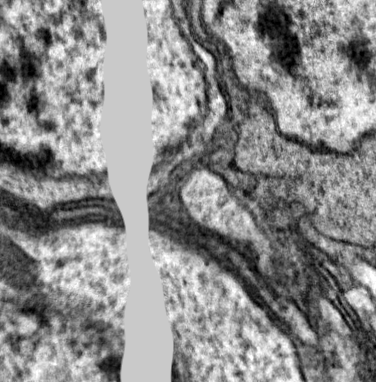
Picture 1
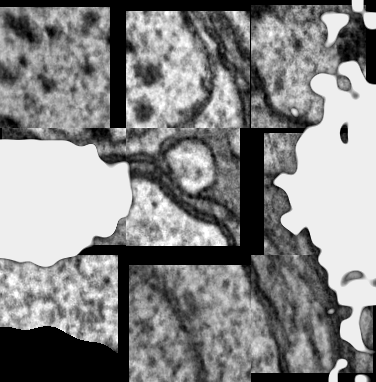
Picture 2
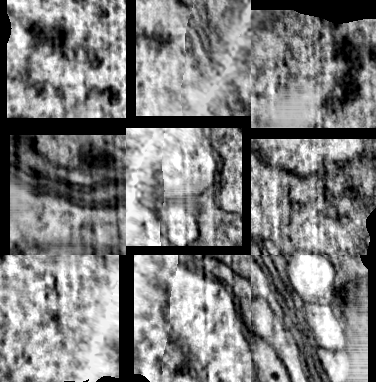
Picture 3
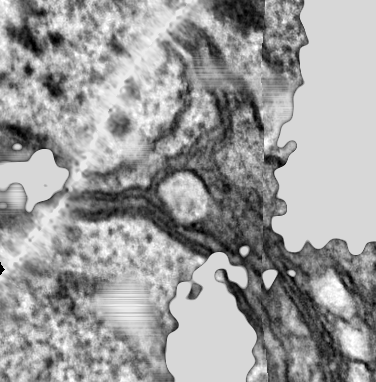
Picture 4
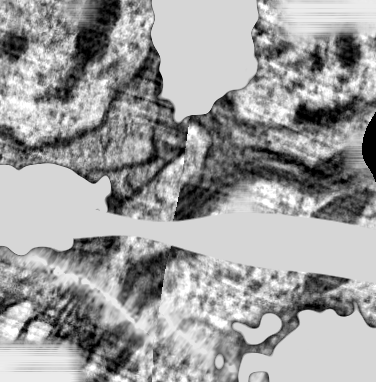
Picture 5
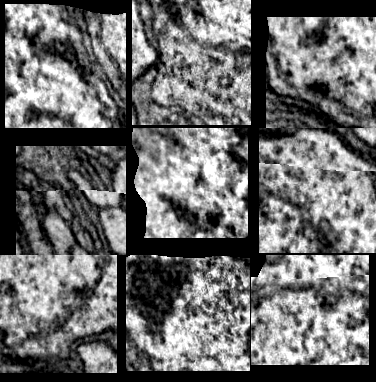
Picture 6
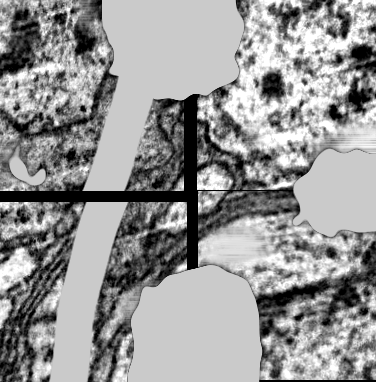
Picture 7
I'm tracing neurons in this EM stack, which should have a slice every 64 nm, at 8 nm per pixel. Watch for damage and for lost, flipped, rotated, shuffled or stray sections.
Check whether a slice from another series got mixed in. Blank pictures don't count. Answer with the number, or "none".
none

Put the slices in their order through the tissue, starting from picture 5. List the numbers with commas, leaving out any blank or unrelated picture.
5, 1, 7, 4, 2, 6, 3

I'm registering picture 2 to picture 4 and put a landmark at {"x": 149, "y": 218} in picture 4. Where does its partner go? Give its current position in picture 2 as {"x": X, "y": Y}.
{"x": 156, "y": 184}

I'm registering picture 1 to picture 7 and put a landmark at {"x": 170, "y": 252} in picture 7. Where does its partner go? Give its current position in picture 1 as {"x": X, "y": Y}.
{"x": 230, "y": 251}

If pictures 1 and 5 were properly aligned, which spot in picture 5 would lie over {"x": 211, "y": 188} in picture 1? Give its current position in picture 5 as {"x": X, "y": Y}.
{"x": 173, "y": 180}

